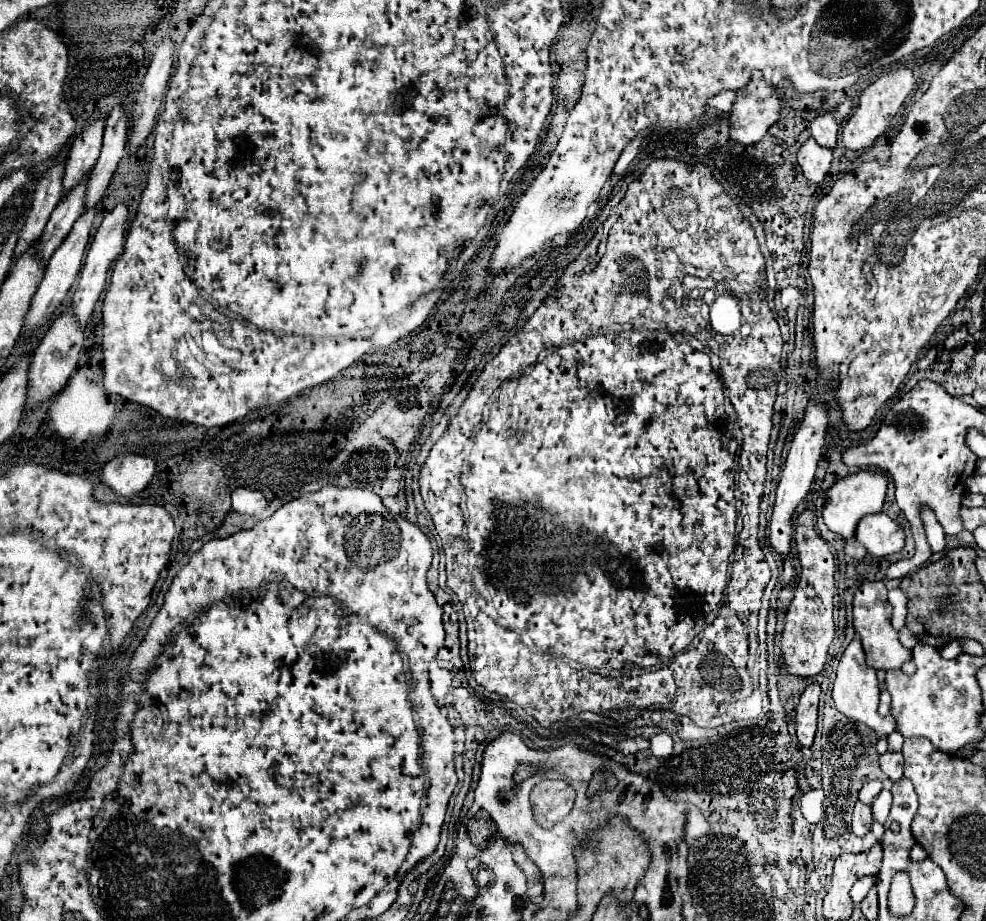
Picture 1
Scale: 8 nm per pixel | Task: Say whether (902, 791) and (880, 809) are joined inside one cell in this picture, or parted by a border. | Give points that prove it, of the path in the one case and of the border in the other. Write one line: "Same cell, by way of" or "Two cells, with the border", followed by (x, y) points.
Two cells, with the border (889, 816), (889, 812), (891, 811), (892, 806), (892, 792), (890, 786)

